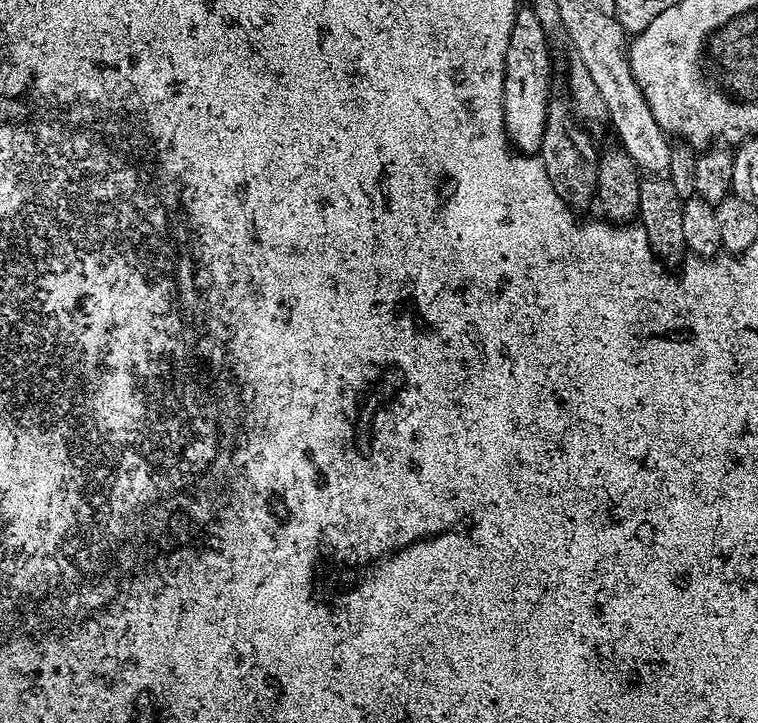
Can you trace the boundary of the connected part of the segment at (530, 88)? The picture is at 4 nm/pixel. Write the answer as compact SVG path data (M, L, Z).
M532 7L517 11L510 34L510 46L506 46L504 63L504 128L513 148L524 154L539 153L542 134L548 113L548 44L544 28Z

